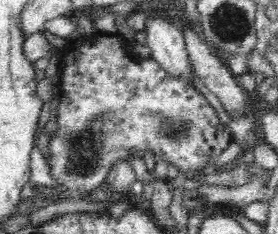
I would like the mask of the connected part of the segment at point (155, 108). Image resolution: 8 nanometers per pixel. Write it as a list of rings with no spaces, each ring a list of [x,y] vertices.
[[[94,33],[92,36],[88,36],[87,38],[82,37],[82,39],[78,39],[78,41],[68,41],[62,49],[60,57],[54,62],[53,68],[59,72],[59,83],[62,86],[62,93],[56,109],[58,129],[49,139],[48,155],[45,158],[47,163],[50,164],[50,175],[52,179],[61,186],[61,190],[64,193],[63,197],[83,197],[90,191],[100,187],[100,185],[106,181],[114,160],[120,158],[131,159],[136,153],[138,157],[143,158],[144,153],[150,151],[150,153],[154,154],[156,160],[165,160],[170,163],[170,165],[178,167],[179,171],[202,171],[204,169],[210,169],[211,166],[209,166],[209,163],[212,162],[212,159],[214,159],[215,156],[220,155],[220,153],[228,148],[233,142],[230,128],[220,123],[216,111],[198,90],[191,85],[180,81],[177,77],[172,77],[171,75],[168,75],[168,73],[165,73],[156,60],[152,58],[142,59],[137,57],[133,53],[132,43],[121,35]]]

